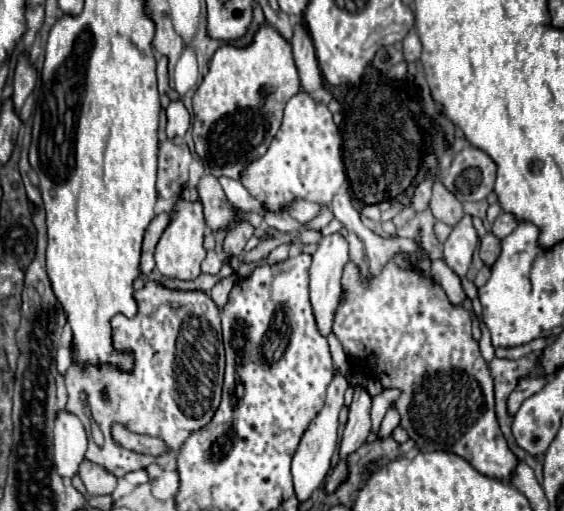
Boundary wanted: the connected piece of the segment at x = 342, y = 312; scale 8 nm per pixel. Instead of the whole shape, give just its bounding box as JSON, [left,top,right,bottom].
[333,260,517,480]

